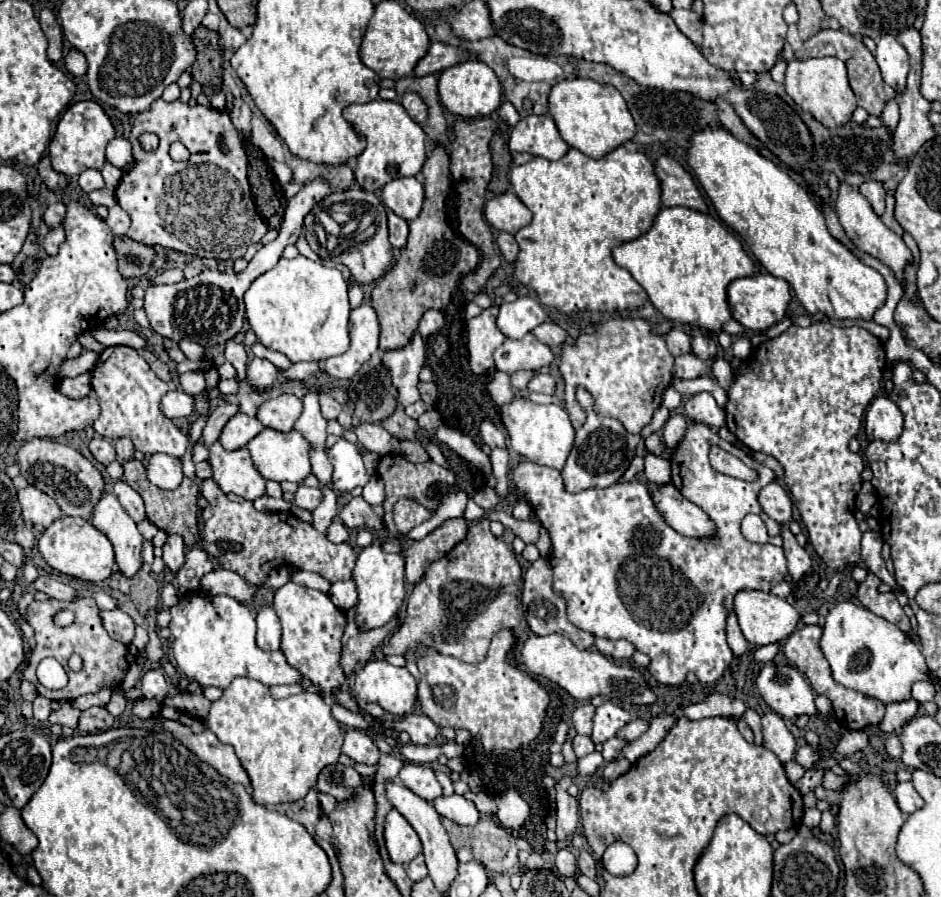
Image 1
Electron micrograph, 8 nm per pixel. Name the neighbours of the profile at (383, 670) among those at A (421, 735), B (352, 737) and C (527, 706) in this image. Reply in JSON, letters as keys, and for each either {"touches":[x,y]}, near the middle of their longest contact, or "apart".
{"A":{"touches":[405,715]},"B":"apart","C":{"touches":[416,693]}}

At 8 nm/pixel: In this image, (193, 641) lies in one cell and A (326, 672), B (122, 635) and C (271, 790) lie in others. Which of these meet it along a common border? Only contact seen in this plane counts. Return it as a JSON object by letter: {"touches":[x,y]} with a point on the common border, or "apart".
{"A":{"touches":[290,664]},"B":"apart","C":{"touches":[249,678]}}

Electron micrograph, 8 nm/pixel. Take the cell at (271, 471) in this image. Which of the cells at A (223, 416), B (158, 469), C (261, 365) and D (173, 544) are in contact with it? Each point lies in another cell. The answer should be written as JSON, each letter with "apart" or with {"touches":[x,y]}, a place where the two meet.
{"A":"apart","B":"apart","C":"apart","D":"apart"}

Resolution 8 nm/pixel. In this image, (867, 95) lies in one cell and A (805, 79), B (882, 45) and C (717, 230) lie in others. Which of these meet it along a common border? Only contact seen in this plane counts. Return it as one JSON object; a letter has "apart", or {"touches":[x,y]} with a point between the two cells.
{"A":{"touches":[845,66]},"B":{"touches":[883,79]},"C":"apart"}

